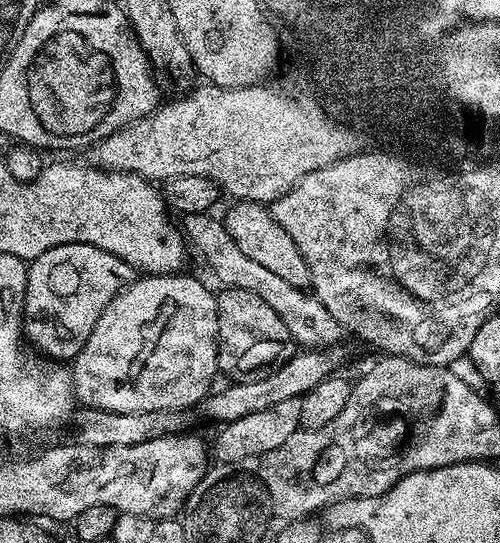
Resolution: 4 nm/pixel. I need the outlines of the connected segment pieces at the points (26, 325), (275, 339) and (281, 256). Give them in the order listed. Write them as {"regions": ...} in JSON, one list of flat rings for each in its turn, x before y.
{"regions":[[[63,244,38,254,29,263,26,278,22,332,27,343,29,340,38,351,45,352,52,359,49,361,75,360,86,346,90,330,102,318,102,310,137,276,137,269,122,262,122,258,89,244]],[[224,288,217,295,218,334,216,335,216,366,232,382,250,382,266,378,281,368,294,355,294,341,282,318,250,290]],[[237,200,232,204,233,208,225,216,222,216,222,223,234,246,242,250,242,254,248,255,253,262,258,262,266,266,266,270,279,274,286,278,290,286,307,289,312,283,310,272,298,246,294,246,294,238,278,226,278,222,273,218,271,211,263,204,256,204,254,201]]]}

